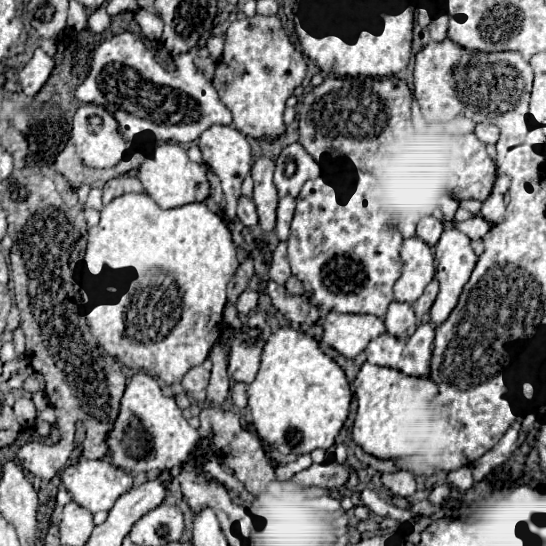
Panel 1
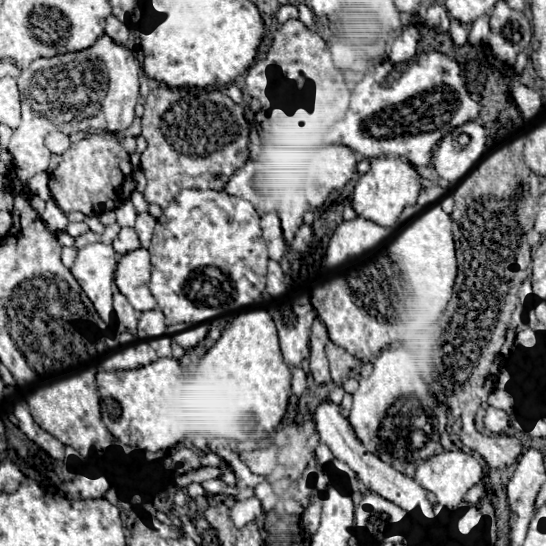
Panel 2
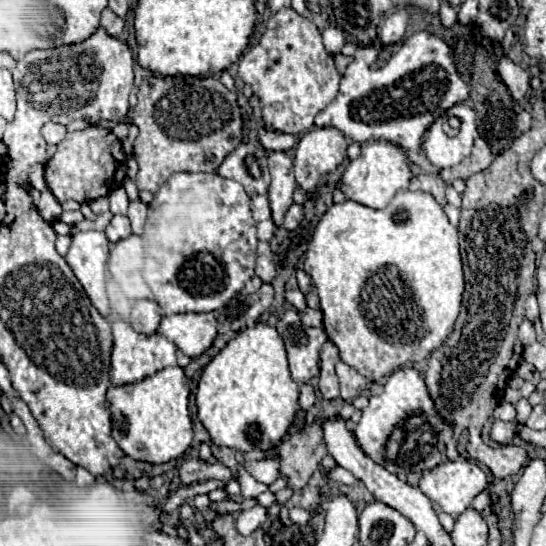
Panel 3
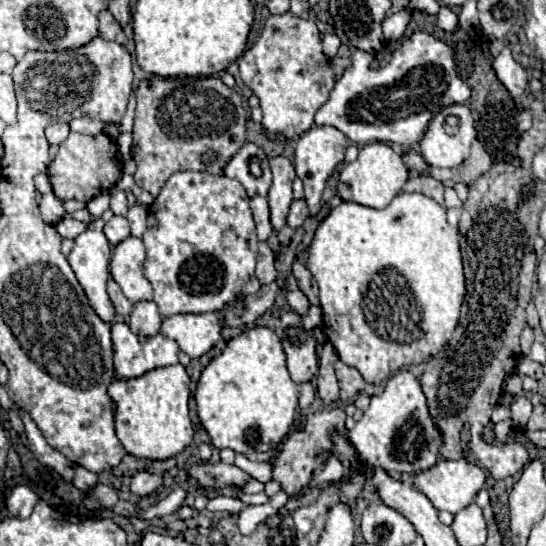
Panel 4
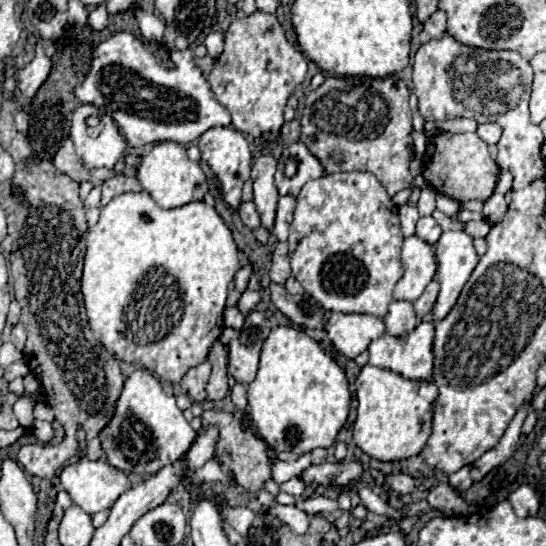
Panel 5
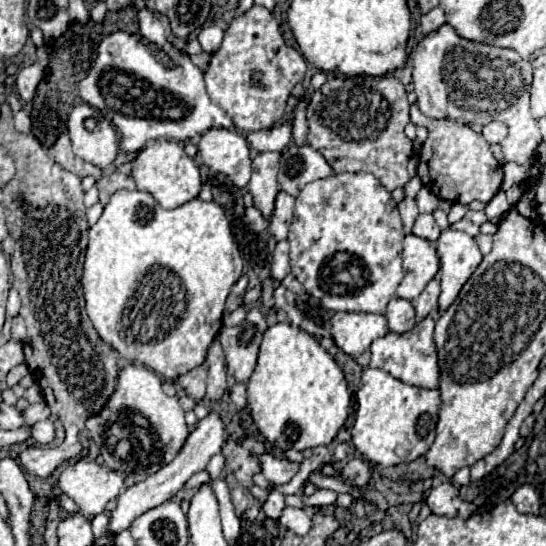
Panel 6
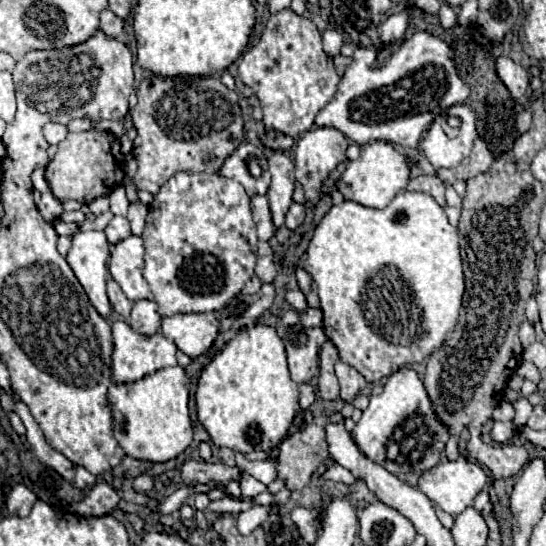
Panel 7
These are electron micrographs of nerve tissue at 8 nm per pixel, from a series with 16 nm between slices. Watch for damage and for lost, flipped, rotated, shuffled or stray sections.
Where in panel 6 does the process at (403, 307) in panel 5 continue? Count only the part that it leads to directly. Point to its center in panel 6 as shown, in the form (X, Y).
(400, 313)

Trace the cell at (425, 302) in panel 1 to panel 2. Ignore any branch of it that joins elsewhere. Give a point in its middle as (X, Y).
(126, 314)

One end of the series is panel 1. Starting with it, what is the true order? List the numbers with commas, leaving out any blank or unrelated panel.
1, 4, 5, 7, 3, 2, 6

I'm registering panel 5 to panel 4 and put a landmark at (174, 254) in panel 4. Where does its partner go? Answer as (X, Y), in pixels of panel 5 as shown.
(371, 254)

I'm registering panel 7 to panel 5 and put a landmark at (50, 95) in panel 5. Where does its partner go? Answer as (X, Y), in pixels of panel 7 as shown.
(495, 95)

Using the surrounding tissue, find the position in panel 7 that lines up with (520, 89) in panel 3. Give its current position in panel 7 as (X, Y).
(520, 89)

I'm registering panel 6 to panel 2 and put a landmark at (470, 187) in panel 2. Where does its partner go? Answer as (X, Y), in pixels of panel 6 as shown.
(69, 198)

